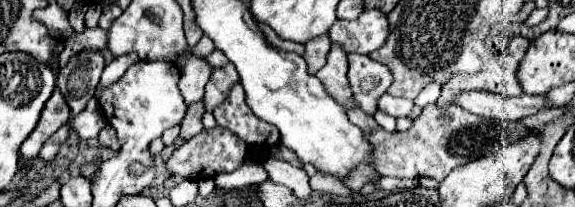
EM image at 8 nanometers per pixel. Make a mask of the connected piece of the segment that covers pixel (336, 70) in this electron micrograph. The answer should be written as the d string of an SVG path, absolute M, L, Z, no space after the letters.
M333 43L331 51L327 55L327 63L323 69L317 71L317 79L323 83L325 91L337 99L339 105L345 107L345 101L353 101L351 99L351 87L349 87L349 79L347 79L347 51Z

